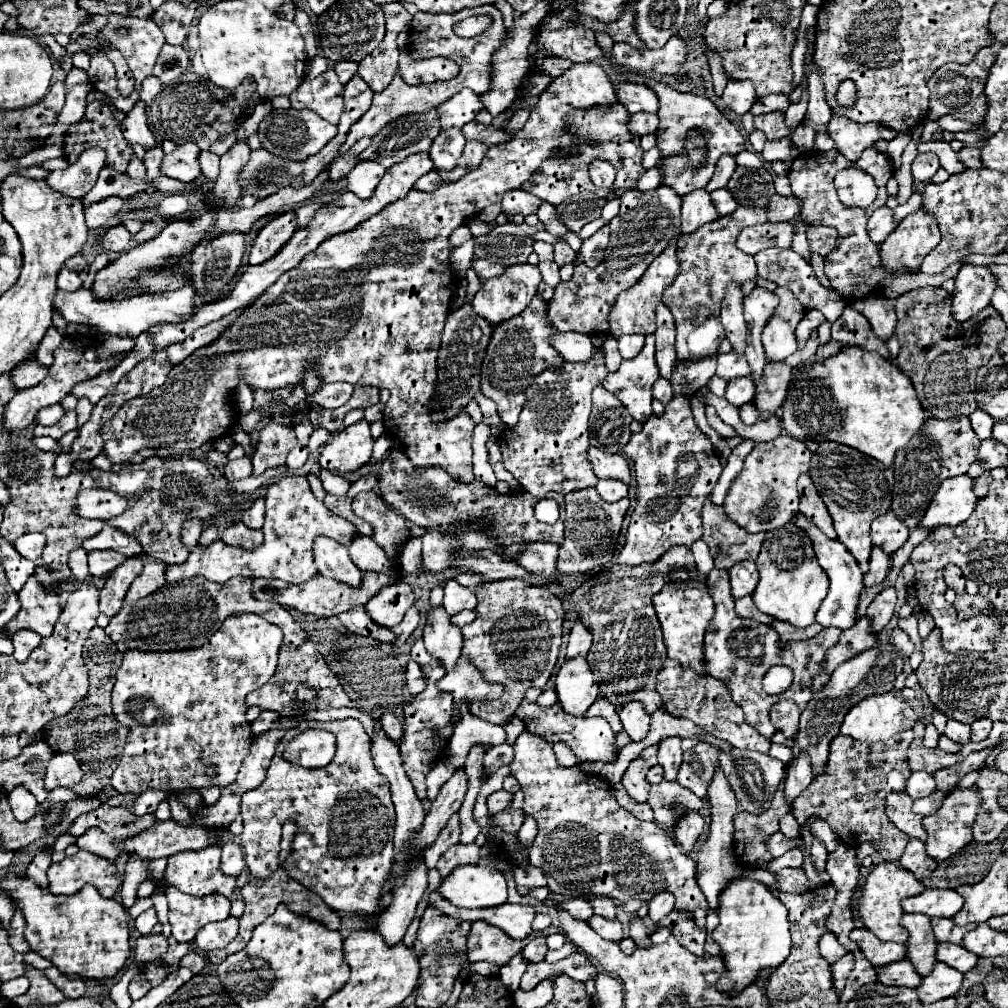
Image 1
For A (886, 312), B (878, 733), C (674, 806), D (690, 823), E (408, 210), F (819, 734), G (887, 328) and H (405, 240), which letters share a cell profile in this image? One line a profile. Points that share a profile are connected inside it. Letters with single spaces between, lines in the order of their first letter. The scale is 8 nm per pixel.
A G
B
C
D
E H
F

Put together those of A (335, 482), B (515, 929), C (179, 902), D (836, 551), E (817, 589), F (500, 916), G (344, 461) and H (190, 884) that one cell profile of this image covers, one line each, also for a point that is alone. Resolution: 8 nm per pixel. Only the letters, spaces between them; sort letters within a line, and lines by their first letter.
A
B F
C
D
E
G
H

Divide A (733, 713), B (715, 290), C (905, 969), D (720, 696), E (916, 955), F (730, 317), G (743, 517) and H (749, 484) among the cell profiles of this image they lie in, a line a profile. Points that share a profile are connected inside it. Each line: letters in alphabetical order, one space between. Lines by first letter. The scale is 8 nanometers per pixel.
A D
B
C
E
F
G H

